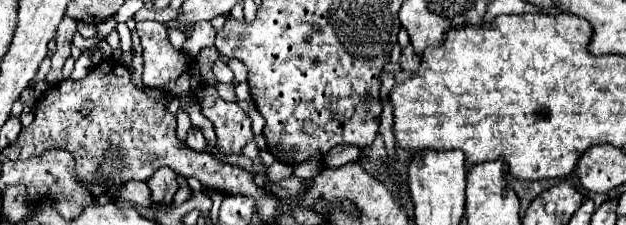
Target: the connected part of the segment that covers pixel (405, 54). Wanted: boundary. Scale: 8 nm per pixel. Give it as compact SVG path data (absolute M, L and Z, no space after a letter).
M409 44L407 48L403 48L399 64L401 64L401 68L403 68L403 70L417 70L417 68L419 68L421 58L415 54L415 50L413 50L413 46L411 46L411 44Z

